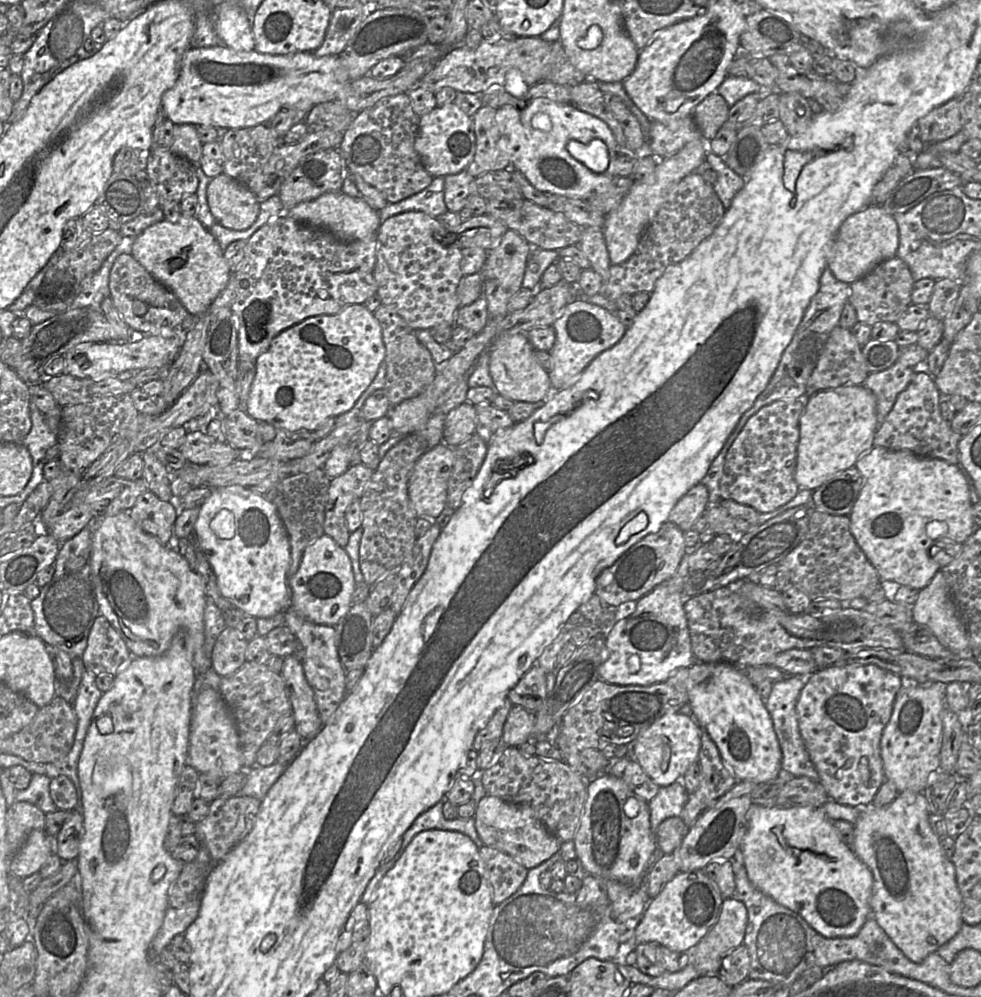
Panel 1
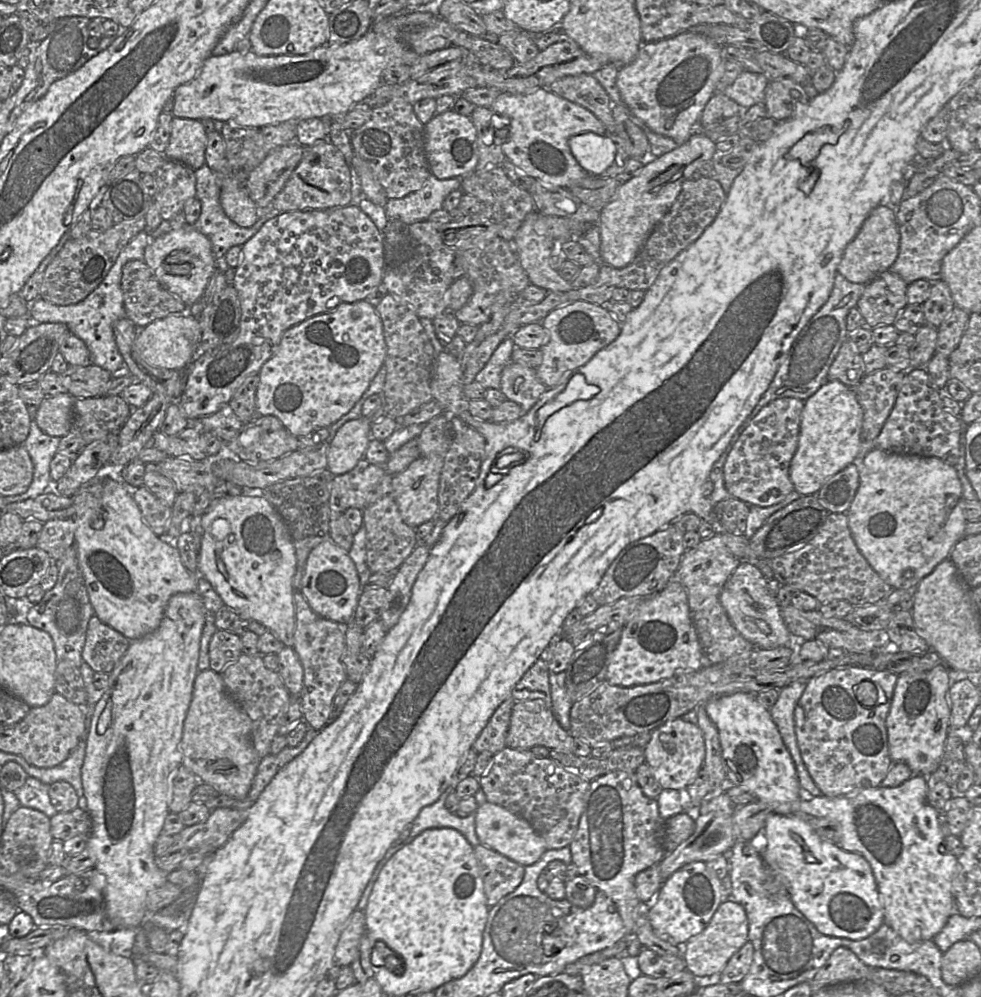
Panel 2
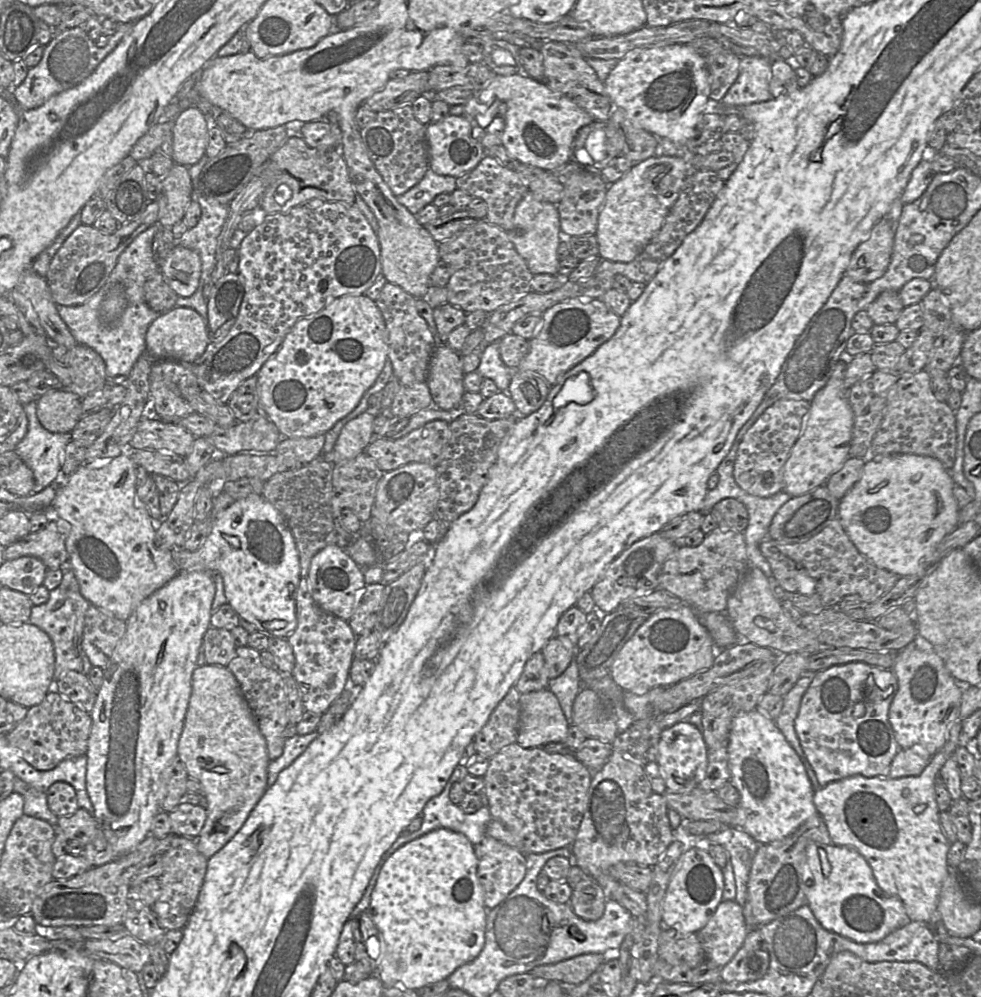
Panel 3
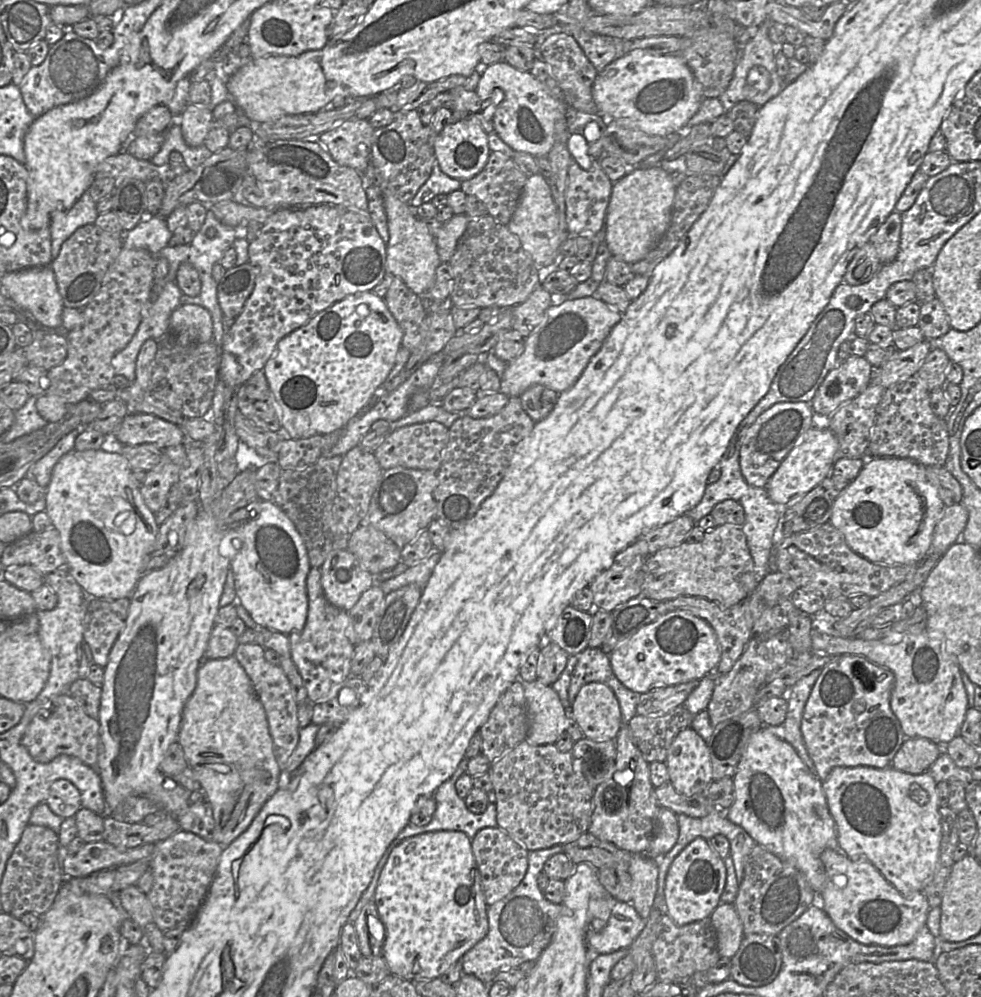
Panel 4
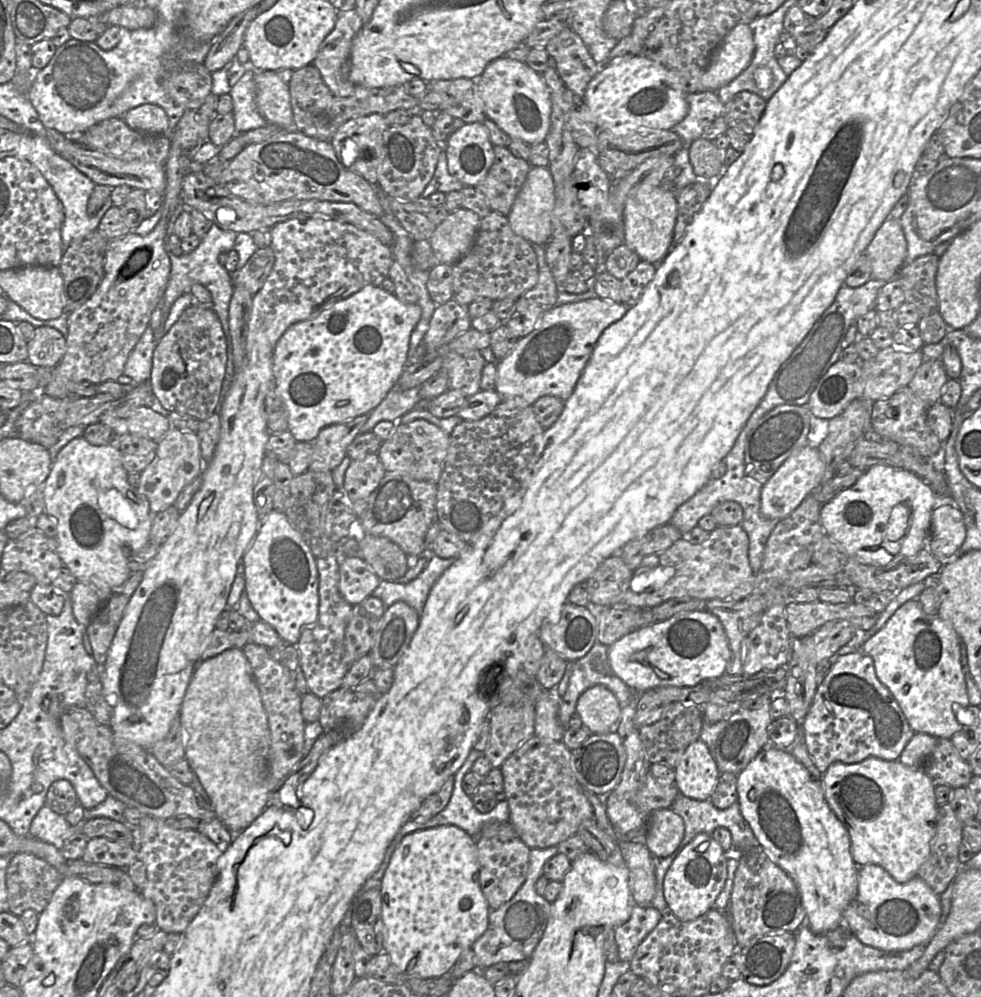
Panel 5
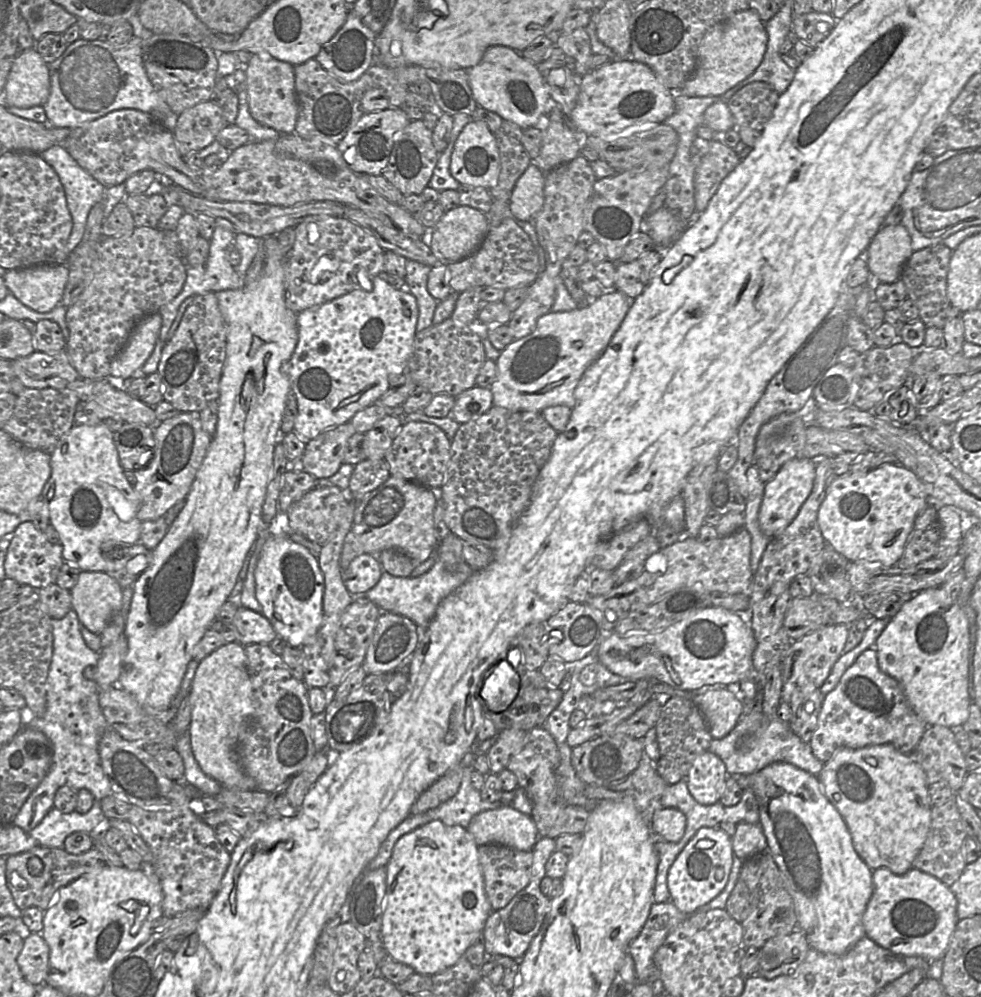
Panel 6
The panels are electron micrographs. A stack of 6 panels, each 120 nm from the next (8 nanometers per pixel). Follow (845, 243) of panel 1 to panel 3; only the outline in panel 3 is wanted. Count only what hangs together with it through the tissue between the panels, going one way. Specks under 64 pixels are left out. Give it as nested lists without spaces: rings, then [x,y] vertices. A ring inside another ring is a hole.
[[[881,219],[853,251],[845,274],[858,283],[870,283],[886,272],[893,252],[895,224]]]

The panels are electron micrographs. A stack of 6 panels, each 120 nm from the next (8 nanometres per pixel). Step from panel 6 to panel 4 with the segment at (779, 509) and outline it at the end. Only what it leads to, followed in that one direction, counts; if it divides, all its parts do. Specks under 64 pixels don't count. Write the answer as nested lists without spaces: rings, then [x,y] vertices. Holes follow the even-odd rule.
[[[811,427],[808,429],[801,441],[788,453],[767,482],[765,489],[770,499],[776,503],[788,504],[806,495],[831,475],[837,450],[838,441],[829,428]]]

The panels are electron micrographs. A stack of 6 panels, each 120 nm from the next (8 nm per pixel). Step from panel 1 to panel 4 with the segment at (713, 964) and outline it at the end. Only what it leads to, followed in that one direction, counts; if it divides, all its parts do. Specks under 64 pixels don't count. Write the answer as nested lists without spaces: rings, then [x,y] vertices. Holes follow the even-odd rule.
[[[720,903],[710,916],[720,958],[731,959],[744,938],[742,922],[733,904]]]

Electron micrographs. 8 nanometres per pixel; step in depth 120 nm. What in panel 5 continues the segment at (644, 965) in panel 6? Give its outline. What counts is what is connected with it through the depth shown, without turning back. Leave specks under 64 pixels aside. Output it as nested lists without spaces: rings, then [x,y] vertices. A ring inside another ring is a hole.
[[[635,905],[630,918],[614,928],[615,942],[619,959],[630,962],[644,938],[657,926],[662,913],[652,905],[640,907]]]

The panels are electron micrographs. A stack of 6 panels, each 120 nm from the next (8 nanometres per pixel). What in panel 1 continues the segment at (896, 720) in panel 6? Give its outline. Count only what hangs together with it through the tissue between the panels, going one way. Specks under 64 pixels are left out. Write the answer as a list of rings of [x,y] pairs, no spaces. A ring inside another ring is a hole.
[[[832,665],[815,671],[805,679],[796,703],[799,731],[830,800],[857,808],[873,801],[885,781],[880,739],[900,688],[899,676],[875,665]]]

